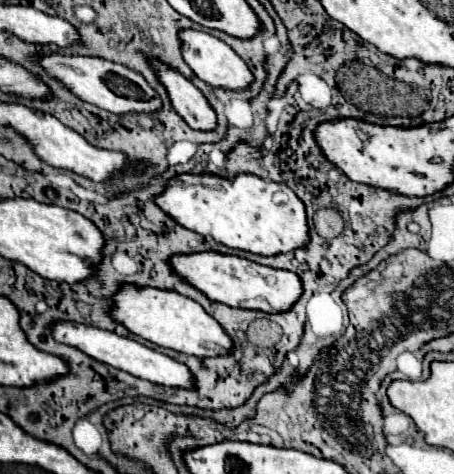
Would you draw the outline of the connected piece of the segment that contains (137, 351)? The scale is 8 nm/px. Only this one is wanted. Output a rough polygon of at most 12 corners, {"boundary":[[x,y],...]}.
{"boundary":[[56,323],[54,339],[154,385],[196,389],[184,363],[112,331]]}

